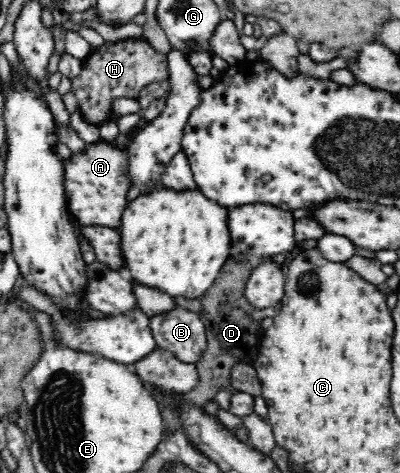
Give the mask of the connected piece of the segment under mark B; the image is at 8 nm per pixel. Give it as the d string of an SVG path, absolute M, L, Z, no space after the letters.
M176 307L150 320L160 348L170 351L180 362L196 364L207 349L207 326L200 314Z

